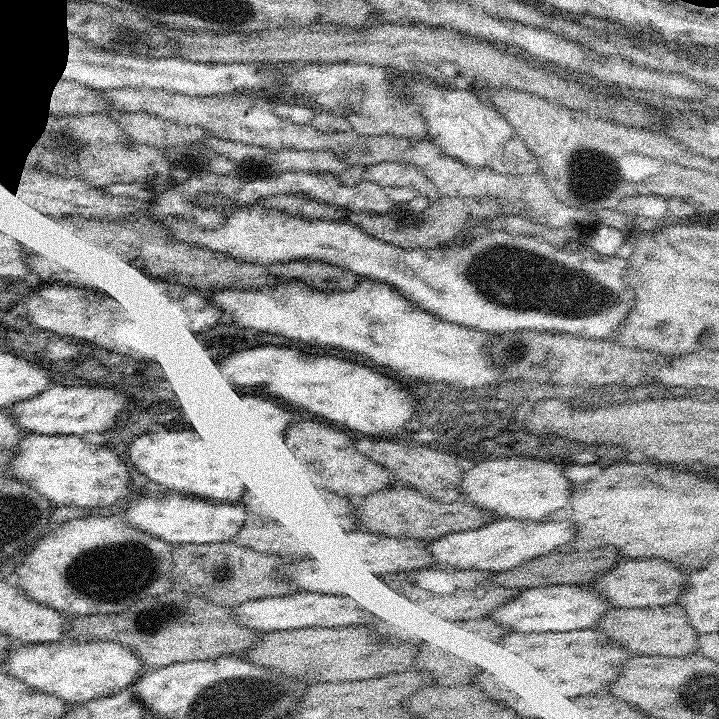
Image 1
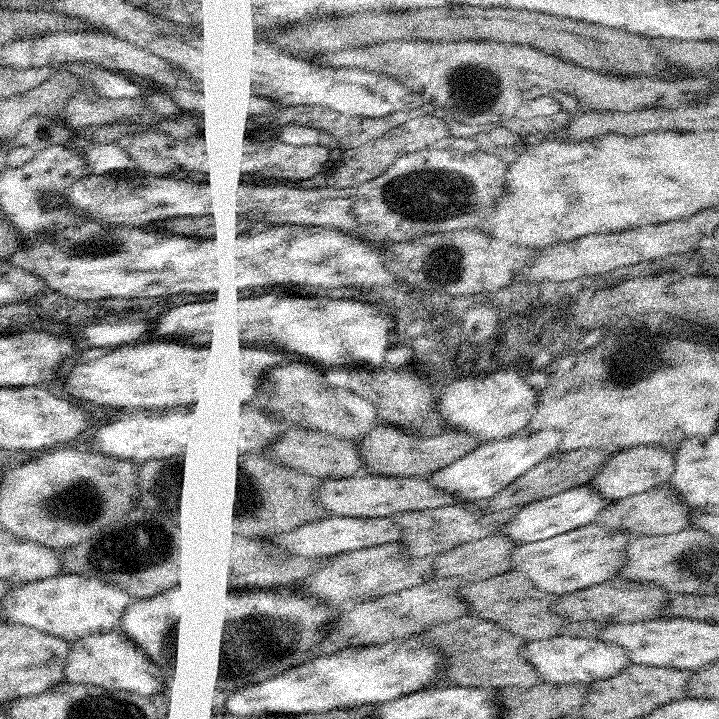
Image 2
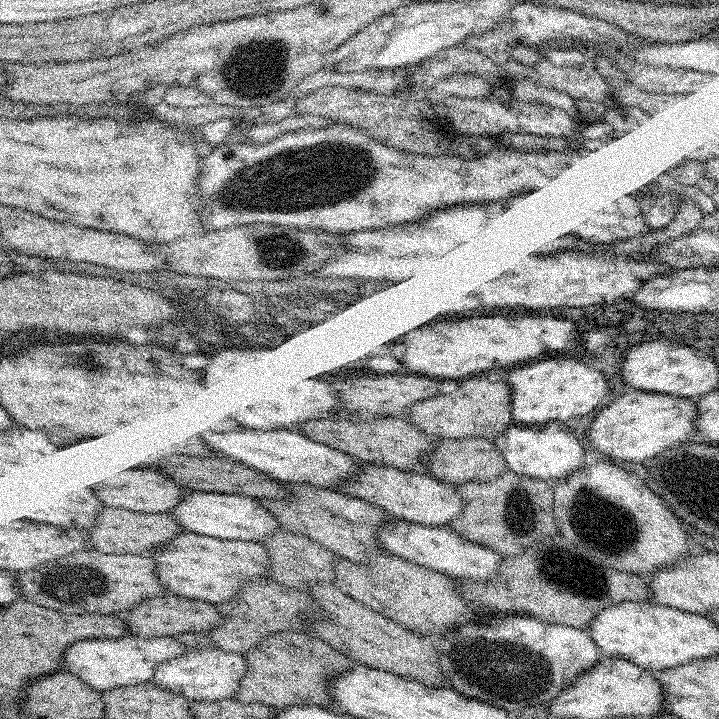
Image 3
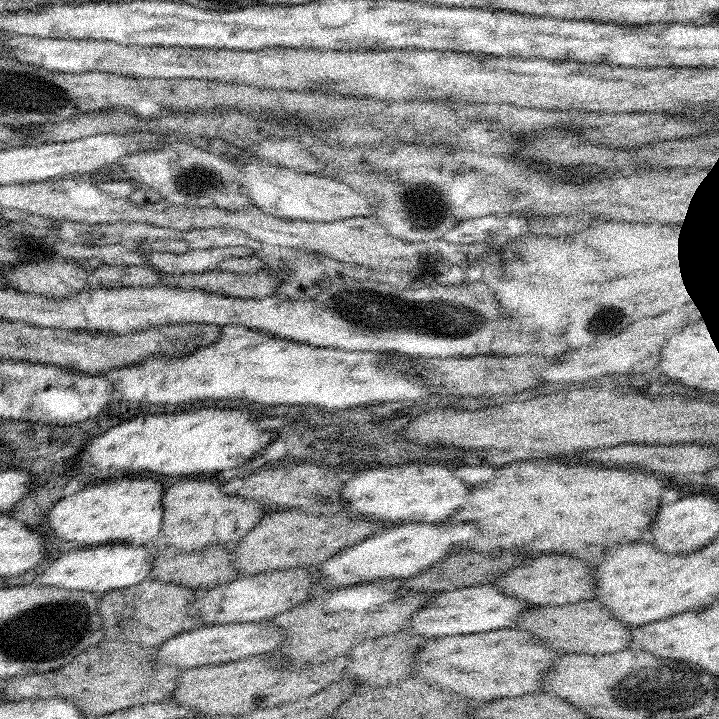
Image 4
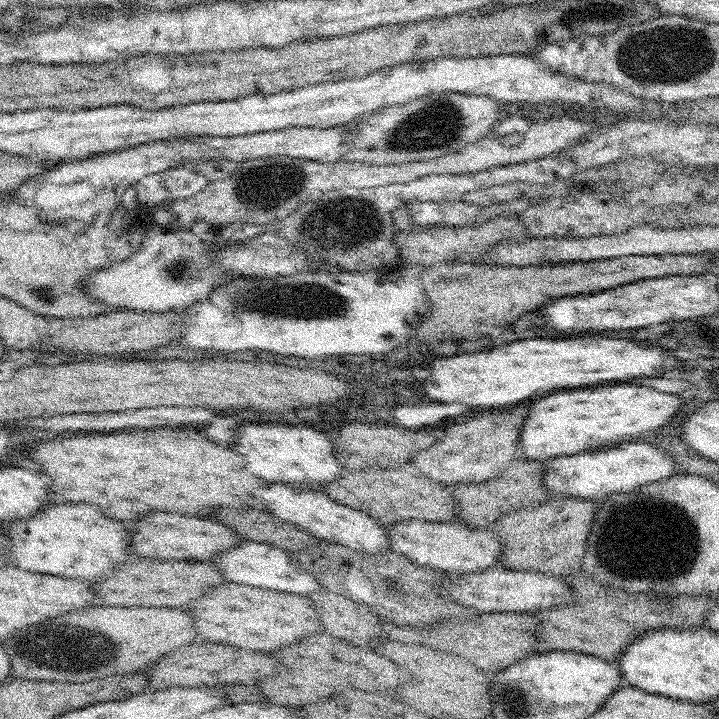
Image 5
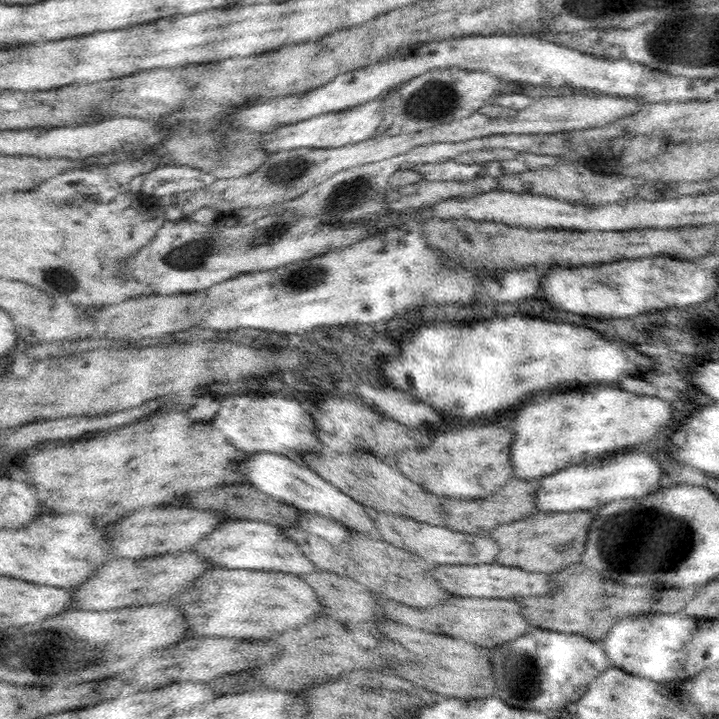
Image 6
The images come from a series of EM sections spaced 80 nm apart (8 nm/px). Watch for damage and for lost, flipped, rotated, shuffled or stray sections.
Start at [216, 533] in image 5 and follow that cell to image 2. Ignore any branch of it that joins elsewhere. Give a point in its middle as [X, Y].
[630, 473]

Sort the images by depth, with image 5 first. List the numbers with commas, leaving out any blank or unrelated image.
5, 6, 4, 1, 3, 2

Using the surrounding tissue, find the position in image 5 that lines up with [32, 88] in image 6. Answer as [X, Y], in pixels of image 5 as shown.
[47, 64]

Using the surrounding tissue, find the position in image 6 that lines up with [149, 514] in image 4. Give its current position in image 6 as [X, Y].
[520, 446]

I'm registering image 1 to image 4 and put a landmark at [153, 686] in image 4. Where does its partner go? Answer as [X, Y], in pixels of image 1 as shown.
[208, 645]

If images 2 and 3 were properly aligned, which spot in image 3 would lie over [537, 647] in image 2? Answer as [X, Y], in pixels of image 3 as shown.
[223, 657]

